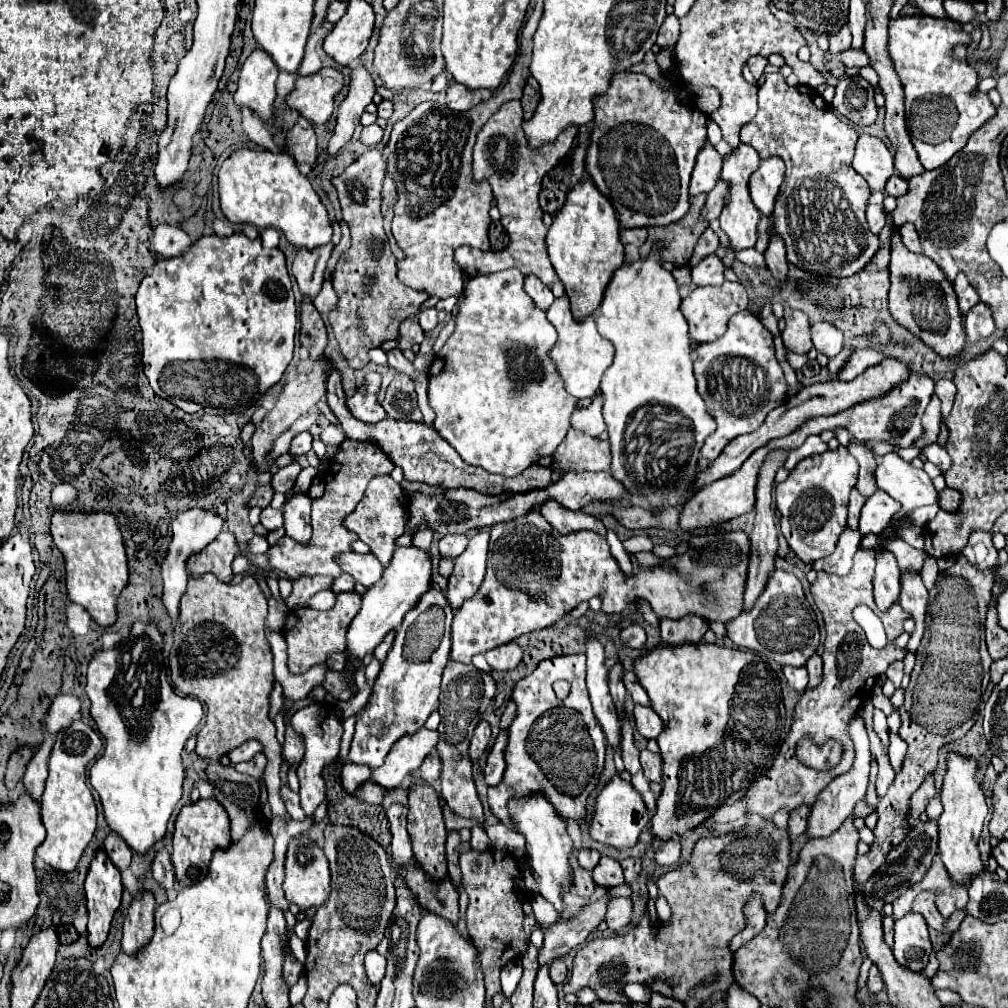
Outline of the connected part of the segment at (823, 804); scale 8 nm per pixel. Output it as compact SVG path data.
M859 713L853 715L851 723L847 723L851 741L853 741L853 749L855 749L855 761L851 765L851 771L835 777L817 797L817 801L813 803L813 809L809 811L807 817L807 831L805 835L809 839L815 837L827 837L831 835L831 831L839 829L841 823L847 819L847 815L851 815L855 803L867 793L867 783L869 783L869 763L871 763L871 753L869 753L869 739L867 739L867 731L865 731L865 723L861 719Z

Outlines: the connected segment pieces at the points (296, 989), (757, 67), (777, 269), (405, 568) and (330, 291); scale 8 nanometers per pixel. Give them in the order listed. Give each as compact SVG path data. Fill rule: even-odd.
M301 973L301 975L299 975L299 981L291 987L291 1003L293 1003L293 1005L295 1005L295 1003L301 1003L303 997L305 997L305 991L307 991L307 979L305 979L305 975Z
M751 57L749 61L747 61L747 65L749 65L749 69L751 69L751 73L753 73L753 77L755 79L759 79L761 75L763 75L763 69L765 69L765 65L767 65L767 59L765 57Z
M771 227L771 243L769 243L769 249L765 251L765 261L771 275L775 275L775 279L787 281L789 265L785 259L785 245L783 245L783 239L773 231L773 227Z
M401 547L395 551L389 567L383 571L383 577L379 583L375 583L371 589L363 595L363 607L353 619L351 627L347 629L347 659L343 667L343 679L349 687L349 691L355 695L357 685L353 681L353 675L349 669L355 669L355 661L363 661L367 653L373 653L375 647L381 643L381 639L387 635L387 631L397 629L403 621L405 613L415 607L419 601L419 595L423 595L431 585L431 559L429 551L421 551L415 547Z
M325 281L325 283L323 283L323 289L321 289L321 293L317 295L317 299L313 301L313 305L315 305L315 309L317 309L321 315L327 315L329 311L335 309L335 303L337 303L335 289L333 289L331 281Z

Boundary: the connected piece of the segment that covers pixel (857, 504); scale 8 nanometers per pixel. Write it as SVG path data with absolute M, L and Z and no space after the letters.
M853 489L851 491L851 501L849 501L849 521L847 521L849 529L857 529L859 513L861 513L863 503L865 503L865 497L861 497L861 493L857 489Z

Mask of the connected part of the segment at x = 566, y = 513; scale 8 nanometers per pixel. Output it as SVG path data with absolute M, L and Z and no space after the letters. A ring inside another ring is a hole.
M547 499L541 503L541 515L561 533L589 529L599 535L605 535L605 525L599 519L595 519L593 515L585 515L583 511L571 511L557 503L555 499Z

